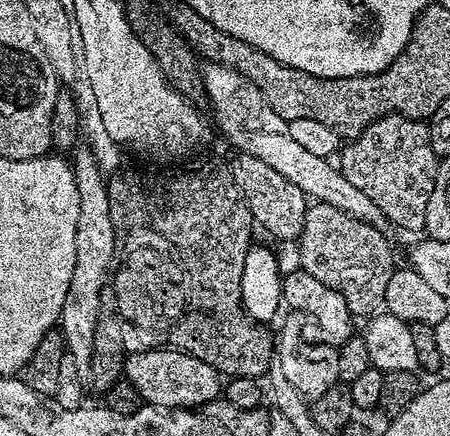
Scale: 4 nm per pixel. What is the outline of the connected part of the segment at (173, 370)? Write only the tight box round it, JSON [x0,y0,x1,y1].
[124,349,224,409]

